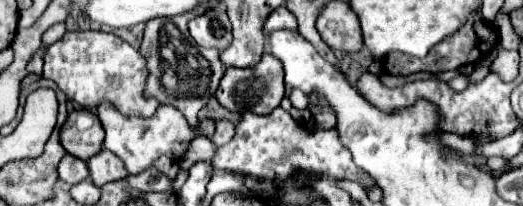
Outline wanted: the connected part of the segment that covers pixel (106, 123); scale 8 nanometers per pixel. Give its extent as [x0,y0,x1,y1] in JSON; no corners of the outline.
[97,102,197,174]

